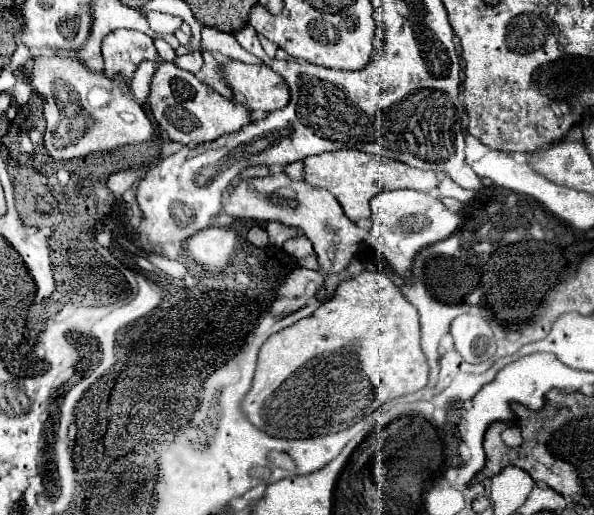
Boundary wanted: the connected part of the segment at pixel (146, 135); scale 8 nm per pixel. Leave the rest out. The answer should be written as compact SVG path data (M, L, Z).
M60 55L36 57L32 73L22 71L22 77L28 79L46 101L44 145L56 161L68 161L98 151L114 151L128 143L156 141L152 121L146 117L144 109L130 99L124 89L126 83L120 77L108 79L104 73L88 71L78 59Z

